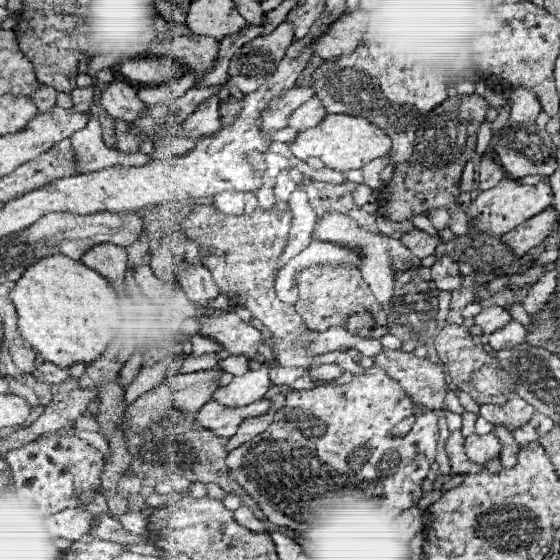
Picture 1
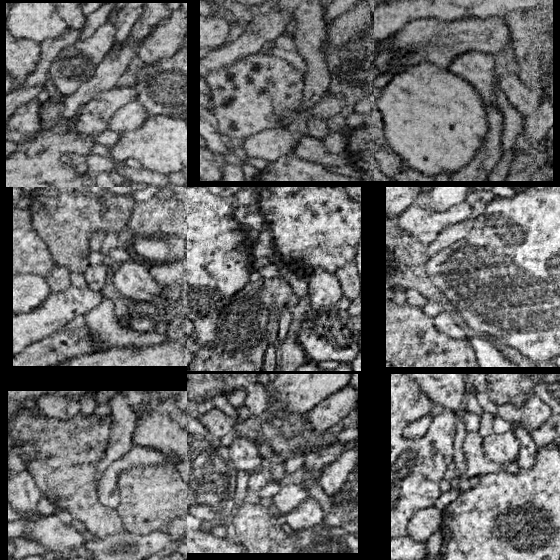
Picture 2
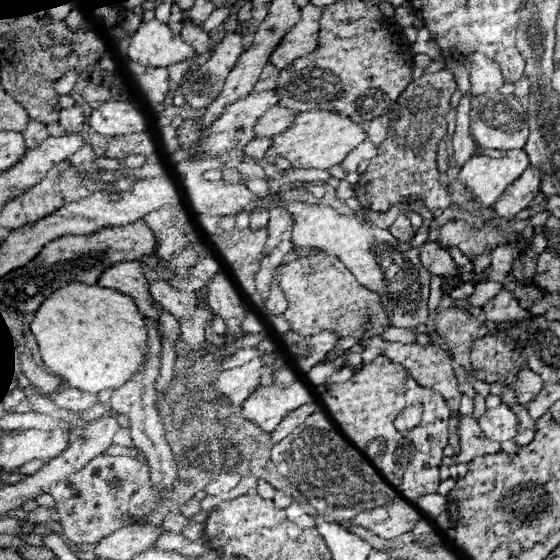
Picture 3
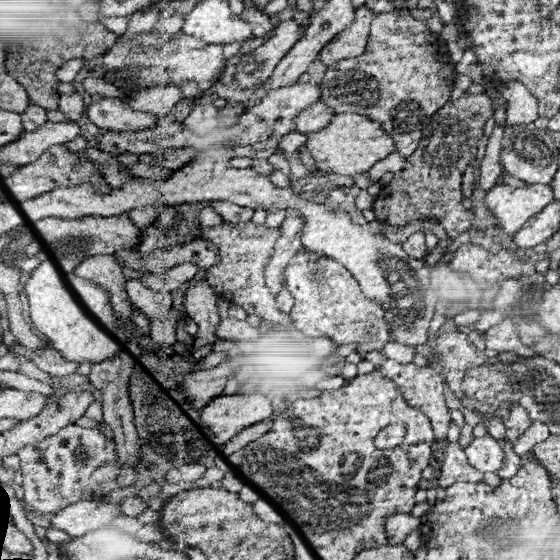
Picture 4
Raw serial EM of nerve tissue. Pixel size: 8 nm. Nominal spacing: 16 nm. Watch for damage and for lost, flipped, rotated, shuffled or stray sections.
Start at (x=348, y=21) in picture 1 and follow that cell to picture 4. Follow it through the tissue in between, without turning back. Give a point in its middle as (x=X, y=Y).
(x=352, y=43)

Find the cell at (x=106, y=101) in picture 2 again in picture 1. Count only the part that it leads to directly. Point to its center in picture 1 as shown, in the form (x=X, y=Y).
(x=276, y=118)

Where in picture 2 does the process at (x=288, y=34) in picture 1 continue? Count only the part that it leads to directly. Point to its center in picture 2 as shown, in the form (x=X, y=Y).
(x=75, y=64)

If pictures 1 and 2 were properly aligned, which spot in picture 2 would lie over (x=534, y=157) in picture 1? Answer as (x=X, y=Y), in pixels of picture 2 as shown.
(x=335, y=341)

